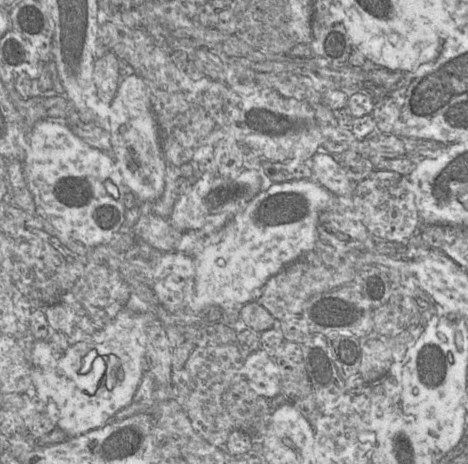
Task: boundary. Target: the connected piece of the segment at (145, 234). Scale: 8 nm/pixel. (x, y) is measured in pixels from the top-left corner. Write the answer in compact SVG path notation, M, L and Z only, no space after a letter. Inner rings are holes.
M155 213L142 214L132 230L154 248L162 252L174 251L175 239L166 218Z

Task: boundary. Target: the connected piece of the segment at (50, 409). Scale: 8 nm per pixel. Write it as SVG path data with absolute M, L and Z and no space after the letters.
M23 394L25 406L18 410L27 433L38 439L57 427L58 409L54 402L44 402L38 396Z

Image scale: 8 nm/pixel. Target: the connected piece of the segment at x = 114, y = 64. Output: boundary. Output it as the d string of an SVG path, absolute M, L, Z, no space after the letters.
M107 52L95 60L93 79L101 101L110 103L119 86L119 57Z

